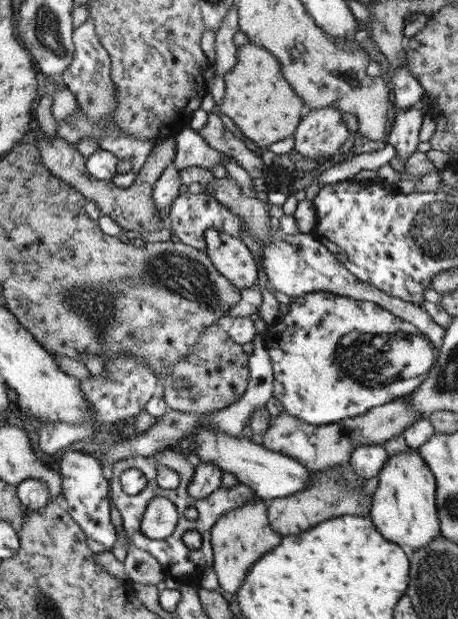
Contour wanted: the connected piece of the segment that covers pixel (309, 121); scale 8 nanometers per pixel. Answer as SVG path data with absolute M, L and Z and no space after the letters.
M336 106L312 108L301 118L294 129L293 148L315 161L334 155L349 137L350 133L342 122L342 113Z

